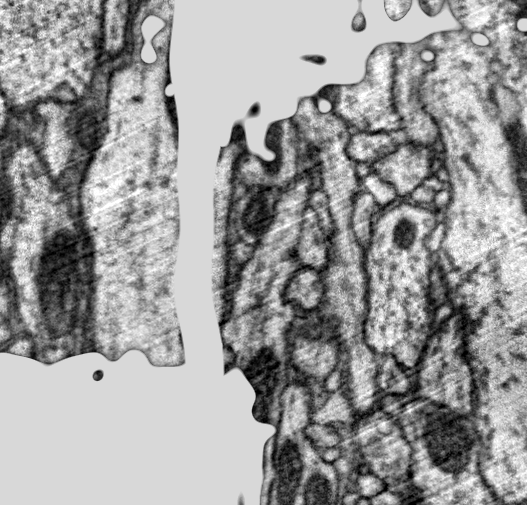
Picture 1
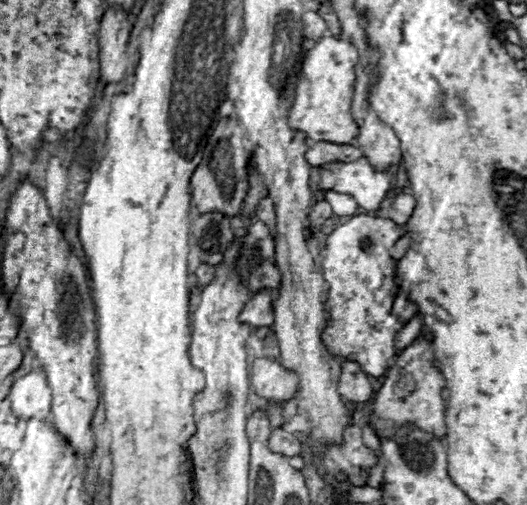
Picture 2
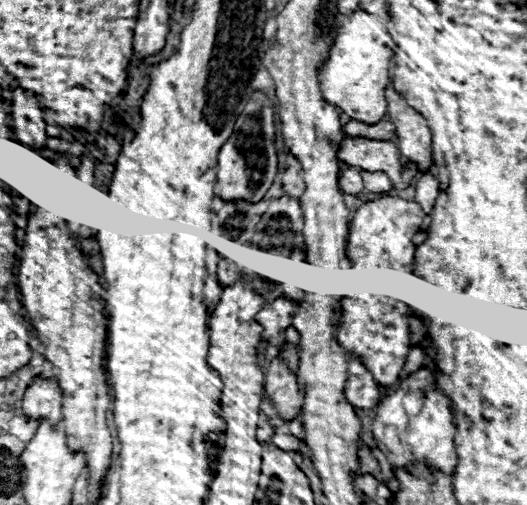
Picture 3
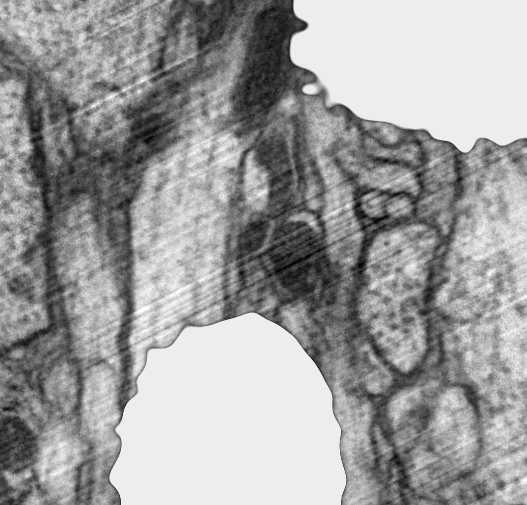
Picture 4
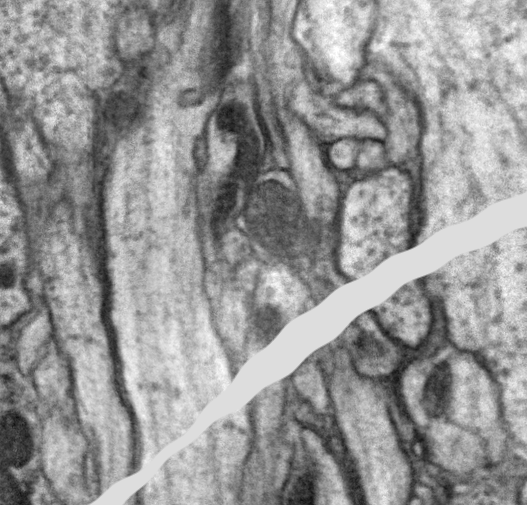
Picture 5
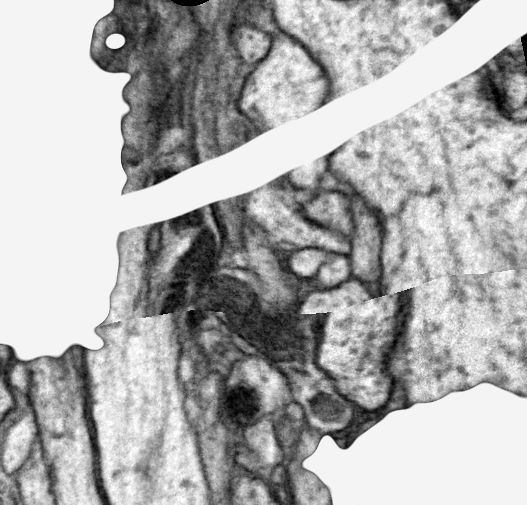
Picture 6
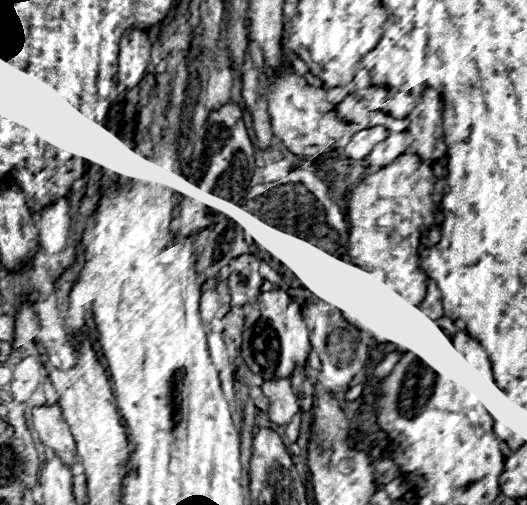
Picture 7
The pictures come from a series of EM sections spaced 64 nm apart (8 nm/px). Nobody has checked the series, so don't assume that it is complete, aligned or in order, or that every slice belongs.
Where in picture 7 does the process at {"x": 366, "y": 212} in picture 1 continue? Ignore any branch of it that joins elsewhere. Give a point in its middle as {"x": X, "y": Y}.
{"x": 359, "y": 146}

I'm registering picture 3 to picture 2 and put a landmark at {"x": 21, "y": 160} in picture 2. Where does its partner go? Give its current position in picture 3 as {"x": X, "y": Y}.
{"x": 51, "y": 123}

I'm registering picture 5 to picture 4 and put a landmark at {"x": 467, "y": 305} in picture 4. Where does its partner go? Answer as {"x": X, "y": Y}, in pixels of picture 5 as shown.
{"x": 465, "y": 269}

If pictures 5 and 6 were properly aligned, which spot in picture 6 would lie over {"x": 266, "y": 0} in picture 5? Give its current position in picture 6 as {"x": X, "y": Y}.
{"x": 212, "y": 72}

